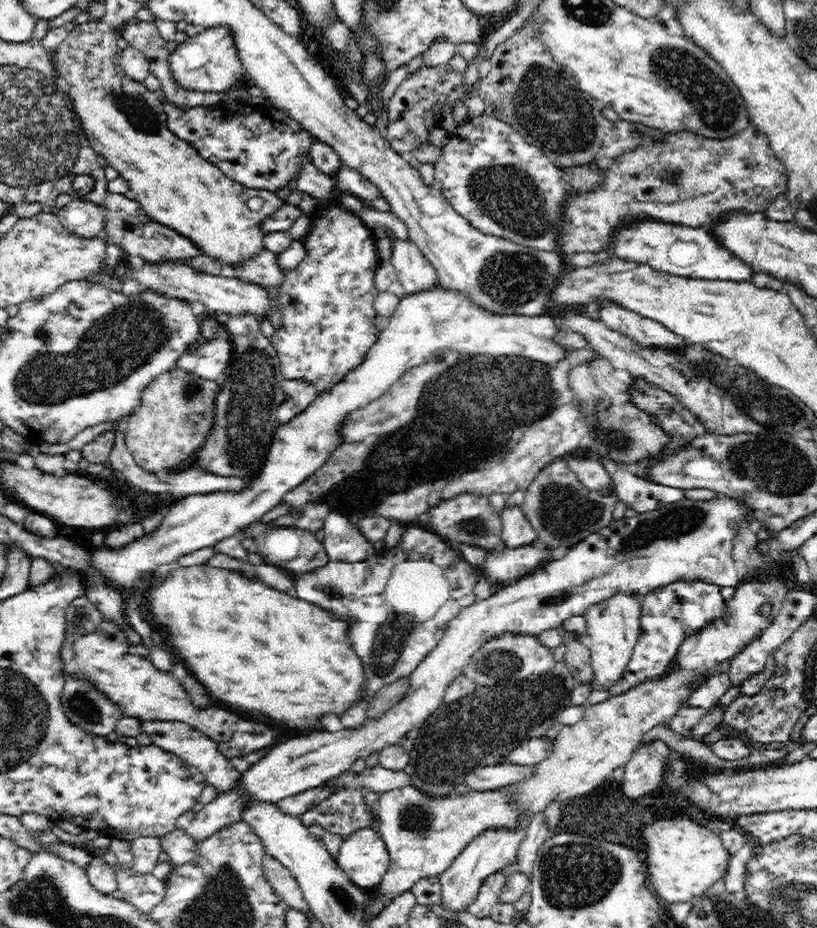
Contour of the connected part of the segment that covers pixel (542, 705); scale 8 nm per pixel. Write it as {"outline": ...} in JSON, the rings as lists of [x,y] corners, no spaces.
{"outline":[[[556,662],[554,668],[544,674],[530,675],[526,679],[494,686],[478,687],[472,694],[456,700],[454,704],[443,703],[419,726],[419,734],[413,740],[414,748],[409,752],[409,763],[403,768],[409,776],[409,784],[434,798],[452,796],[454,789],[451,786],[469,782],[474,769],[504,763],[504,756],[526,739],[544,737],[546,731],[554,726],[559,712],[572,704],[570,694],[576,685],[578,681],[573,678],[572,671],[564,662]]]}

